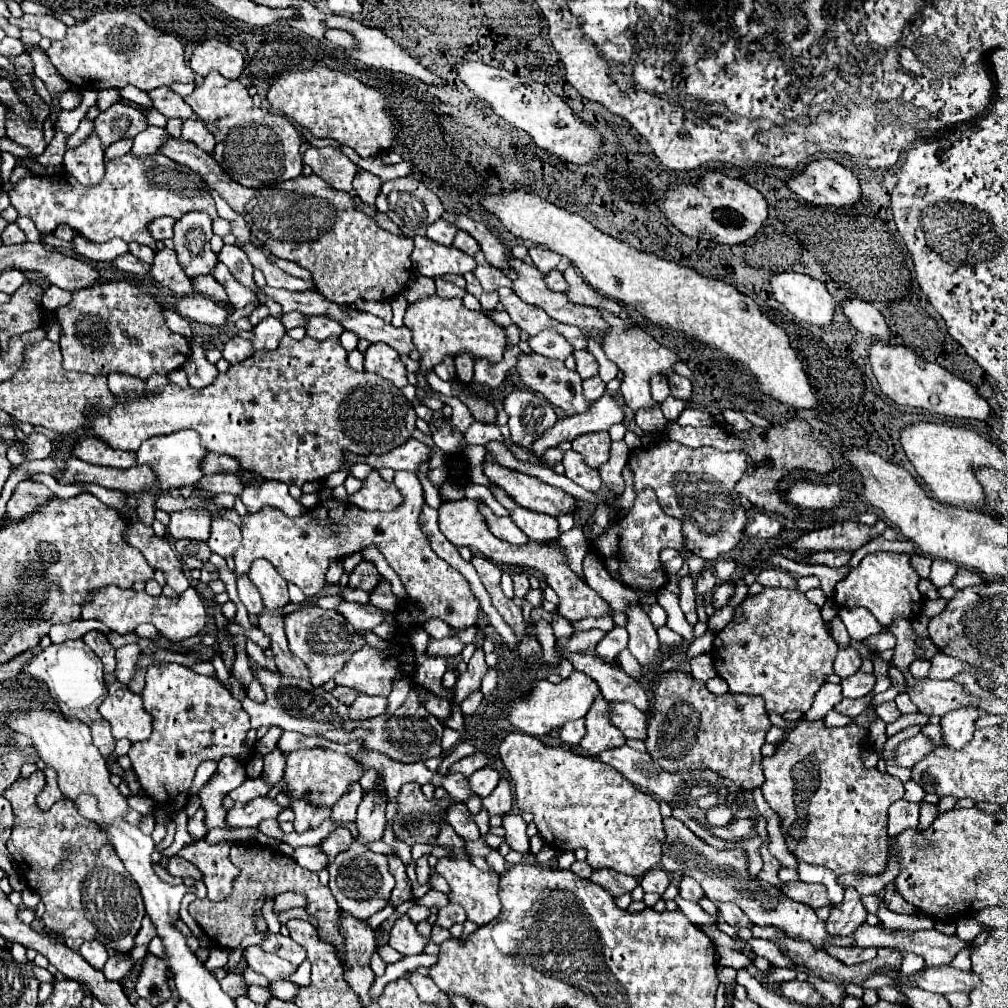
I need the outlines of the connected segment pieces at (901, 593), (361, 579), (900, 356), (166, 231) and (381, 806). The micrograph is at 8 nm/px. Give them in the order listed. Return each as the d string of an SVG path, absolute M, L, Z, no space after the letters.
M869 553L863 557L859 567L855 567L845 579L835 585L835 603L841 607L865 607L881 625L891 625L893 619L911 619L919 613L921 593L917 589L921 577L909 563L909 555L903 553Z
M363 559L359 565L355 565L355 569L351 571L351 575L349 575L349 585L351 587L357 587L357 589L363 589L363 591L371 591L377 583L379 583L379 571L377 571L377 567L371 563L371 561L367 561L367 559Z
M873 343L869 349L869 361L873 367L873 375L881 391L893 399L897 405L919 407L931 413L939 413L945 417L957 419L979 419L985 421L991 413L989 403L963 379L955 377L947 369L939 367L937 363L929 363L919 359L911 349L887 343Z
M157 217L155 221L149 223L149 233L157 241L173 239L173 225L175 225L175 219L173 217Z
M367 793L359 805L359 811L357 811L357 837L355 837L355 843L361 843L361 845L371 845L375 841L381 839L383 835L383 829L385 829L385 803L387 803L387 797L385 795L373 795L373 793Z

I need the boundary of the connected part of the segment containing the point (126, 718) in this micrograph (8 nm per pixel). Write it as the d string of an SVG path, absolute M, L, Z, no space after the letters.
M115 673L105 675L109 693L99 705L99 713L111 723L115 739L145 741L151 735L151 717L145 713L143 699L129 685L121 685Z

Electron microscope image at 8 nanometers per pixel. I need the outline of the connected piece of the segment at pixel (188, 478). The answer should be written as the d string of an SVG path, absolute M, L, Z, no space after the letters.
M185 429L185 431L177 431L171 435L159 435L159 437L151 437L147 439L139 451L137 451L137 463L147 463L153 467L153 471L157 473L159 481L161 481L161 489L169 489L169 487L181 487L181 485L197 485L197 481L203 477L201 473L201 457L205 457L205 453L209 453L203 445L197 433L193 433L193 429Z

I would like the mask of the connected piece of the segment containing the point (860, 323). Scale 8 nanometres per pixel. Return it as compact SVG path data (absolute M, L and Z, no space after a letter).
M847 299L847 301L843 301L841 307L843 307L845 315L849 317L851 325L855 325L861 333L875 337L877 341L889 341L891 339L889 323L871 303L865 303L861 299Z

